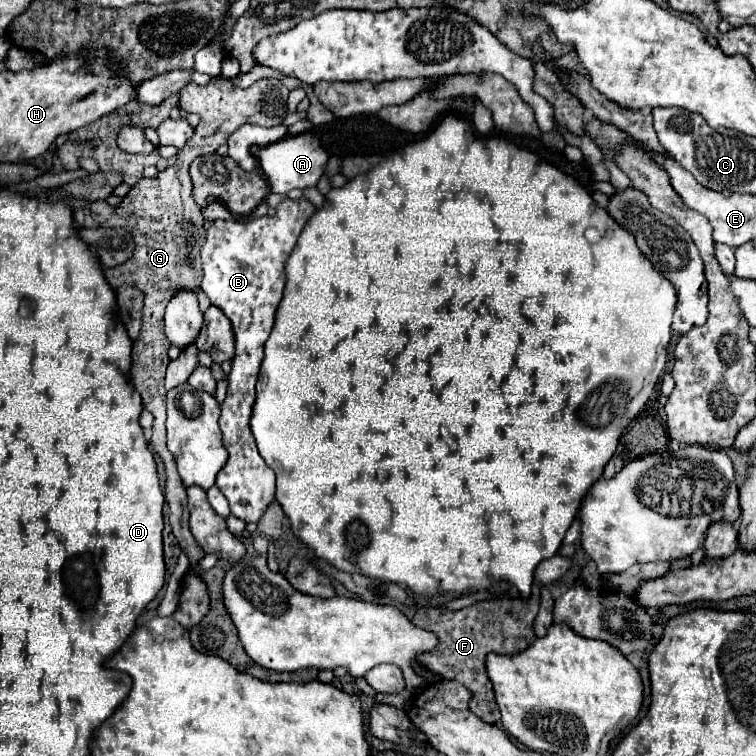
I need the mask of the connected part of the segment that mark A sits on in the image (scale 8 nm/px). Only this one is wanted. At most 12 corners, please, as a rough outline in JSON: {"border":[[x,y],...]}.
{"border":[[311,132],[257,148],[269,192],[315,186],[329,154]]}

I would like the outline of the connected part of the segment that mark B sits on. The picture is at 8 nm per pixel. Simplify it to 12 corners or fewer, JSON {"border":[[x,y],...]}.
{"border":[[315,206],[215,220],[201,290],[235,334],[215,486],[257,522],[275,472],[249,428],[285,260]]}

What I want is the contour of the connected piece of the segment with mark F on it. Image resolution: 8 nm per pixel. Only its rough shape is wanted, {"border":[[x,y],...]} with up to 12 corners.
{"border":[[495,598],[455,612],[419,608],[411,622],[439,638],[417,662],[469,692],[469,710],[499,722],[489,652],[533,642],[529,600]]}

